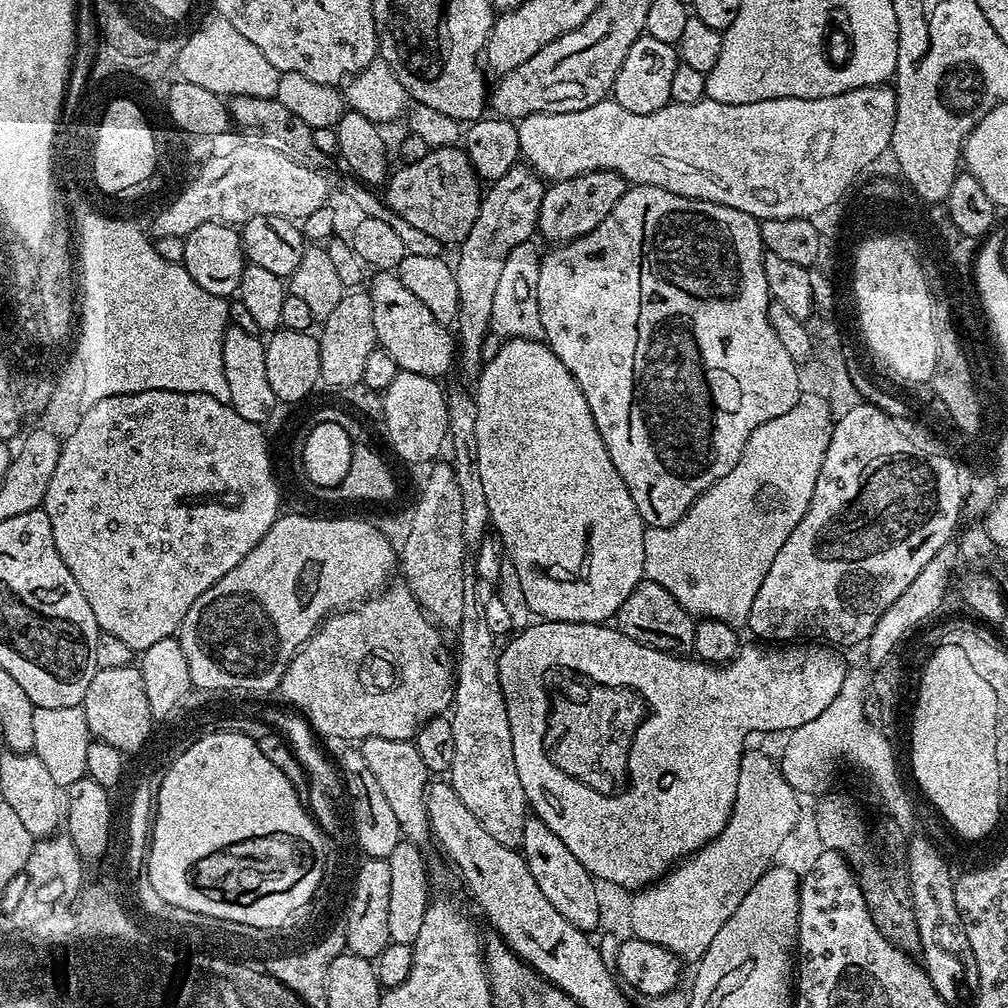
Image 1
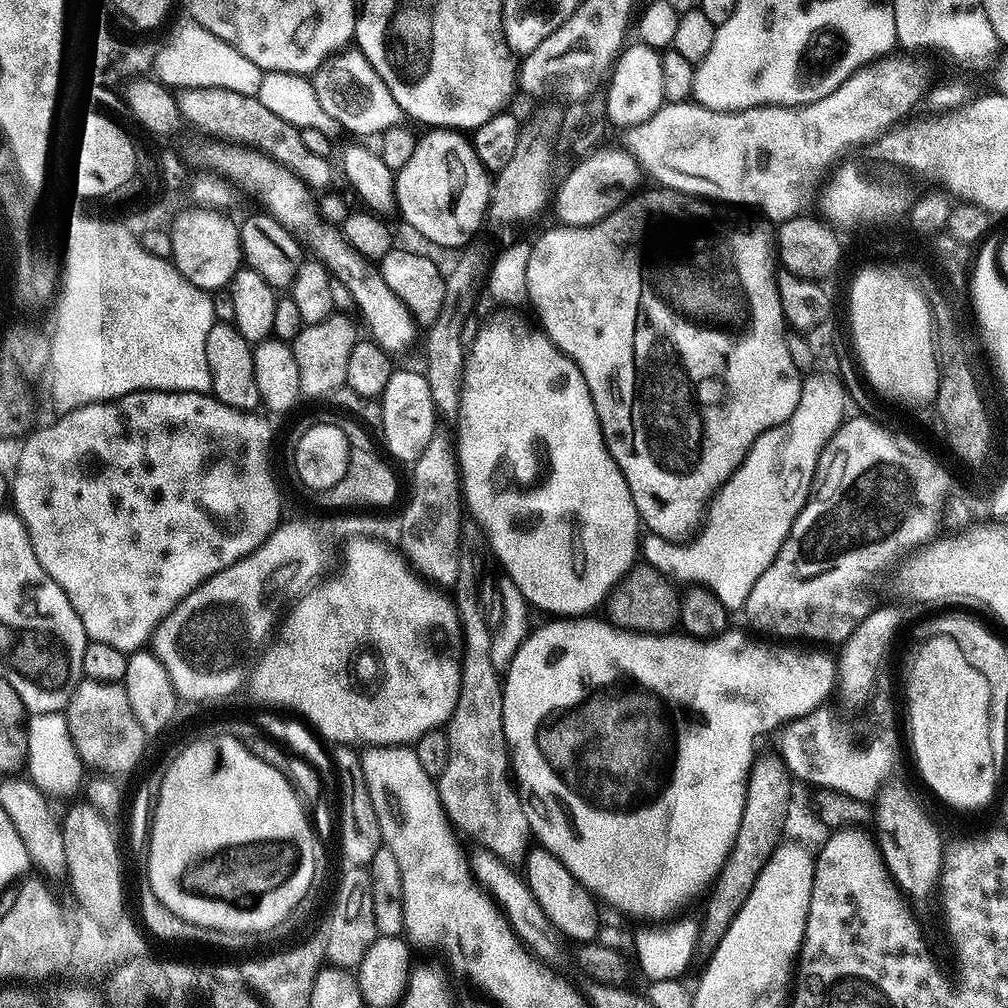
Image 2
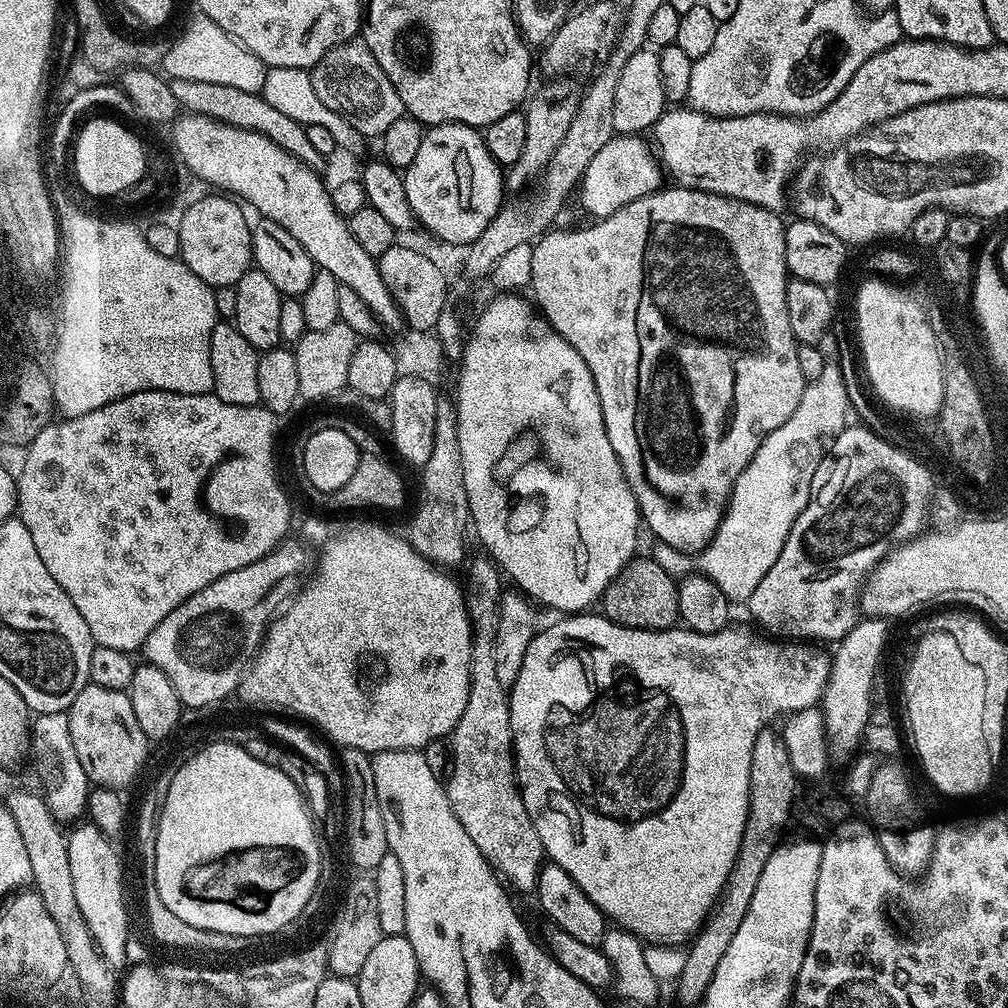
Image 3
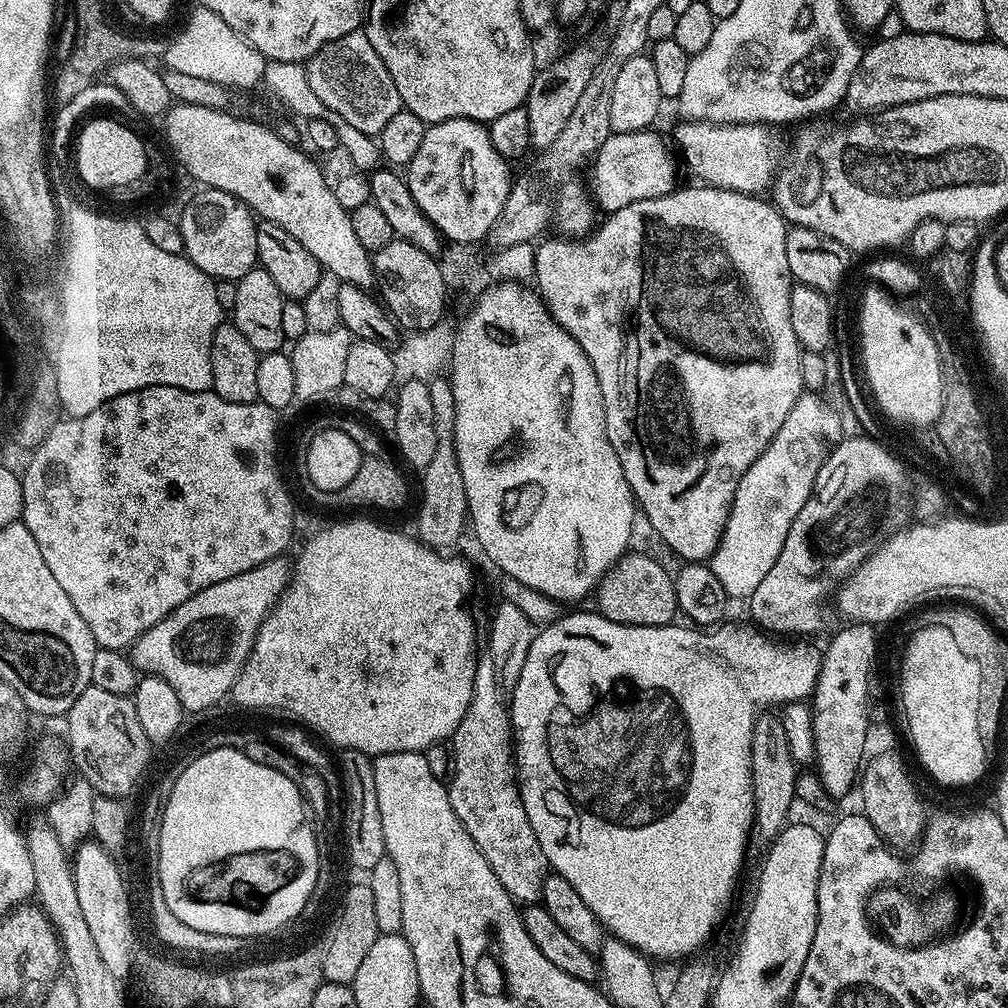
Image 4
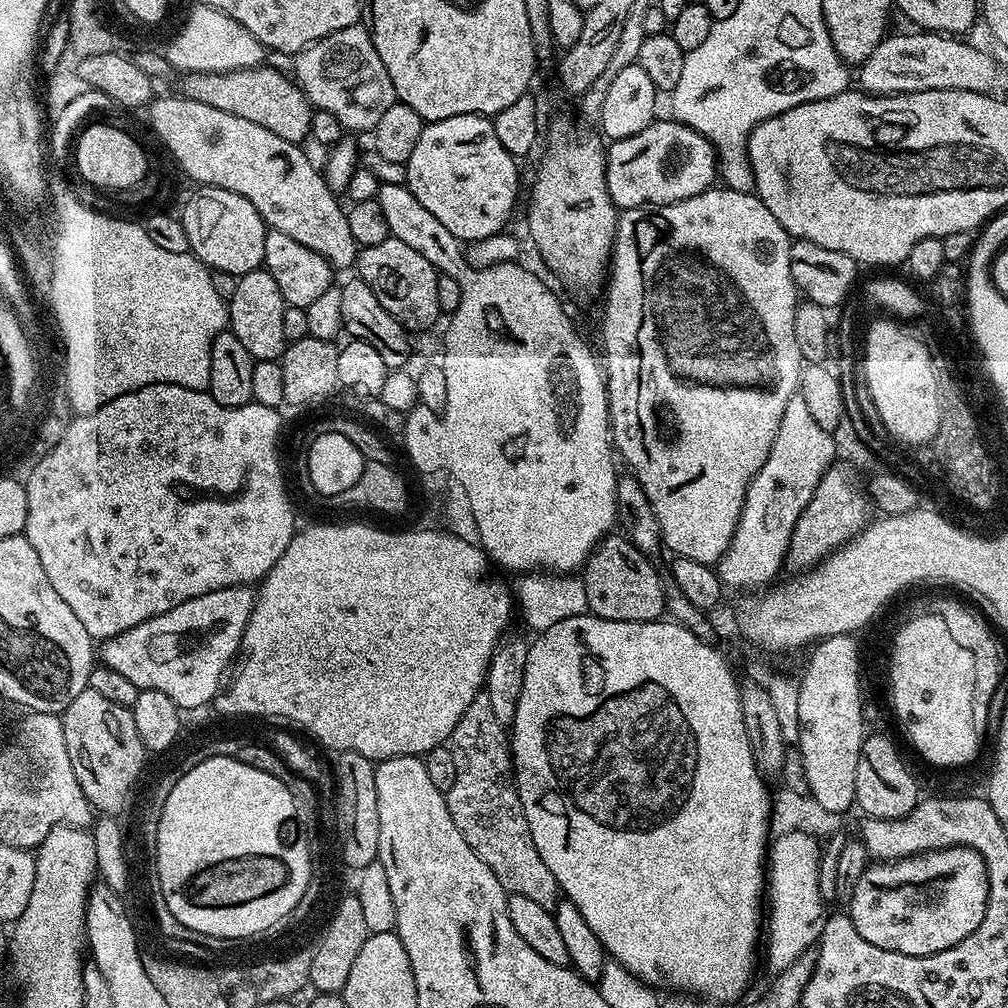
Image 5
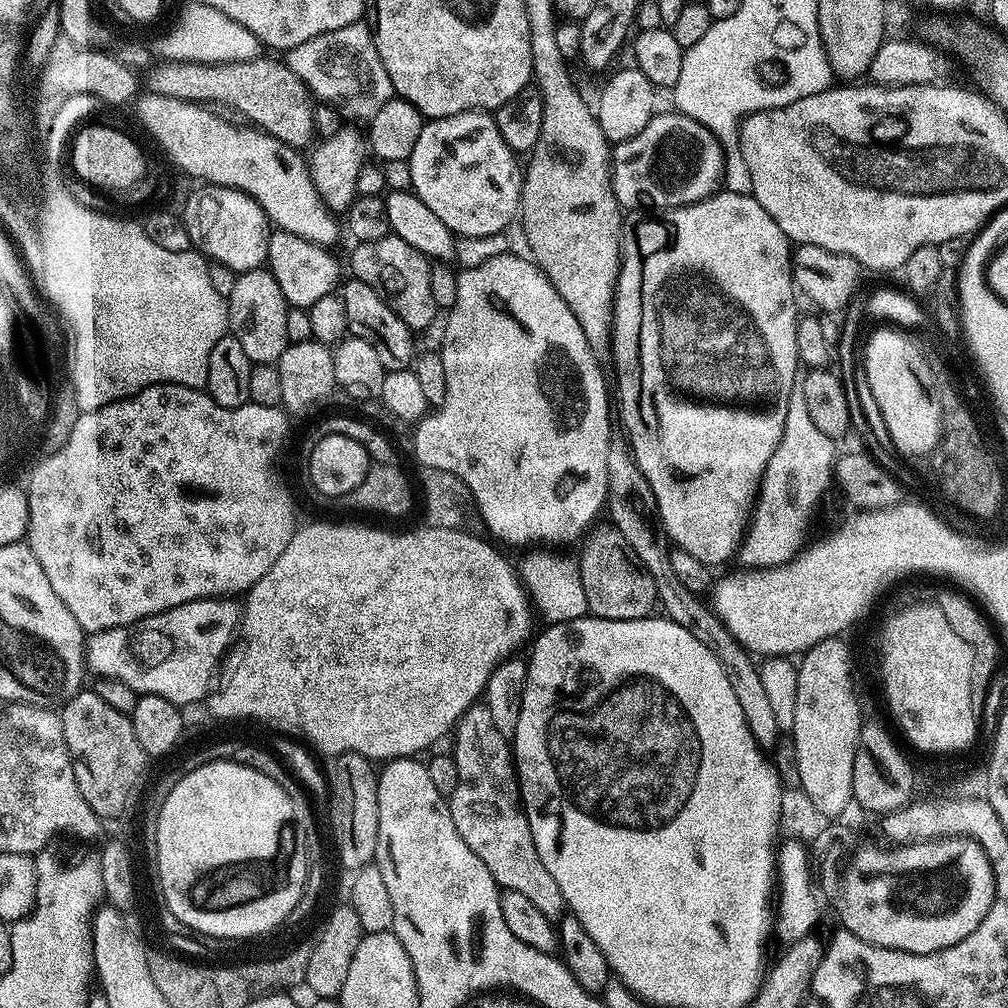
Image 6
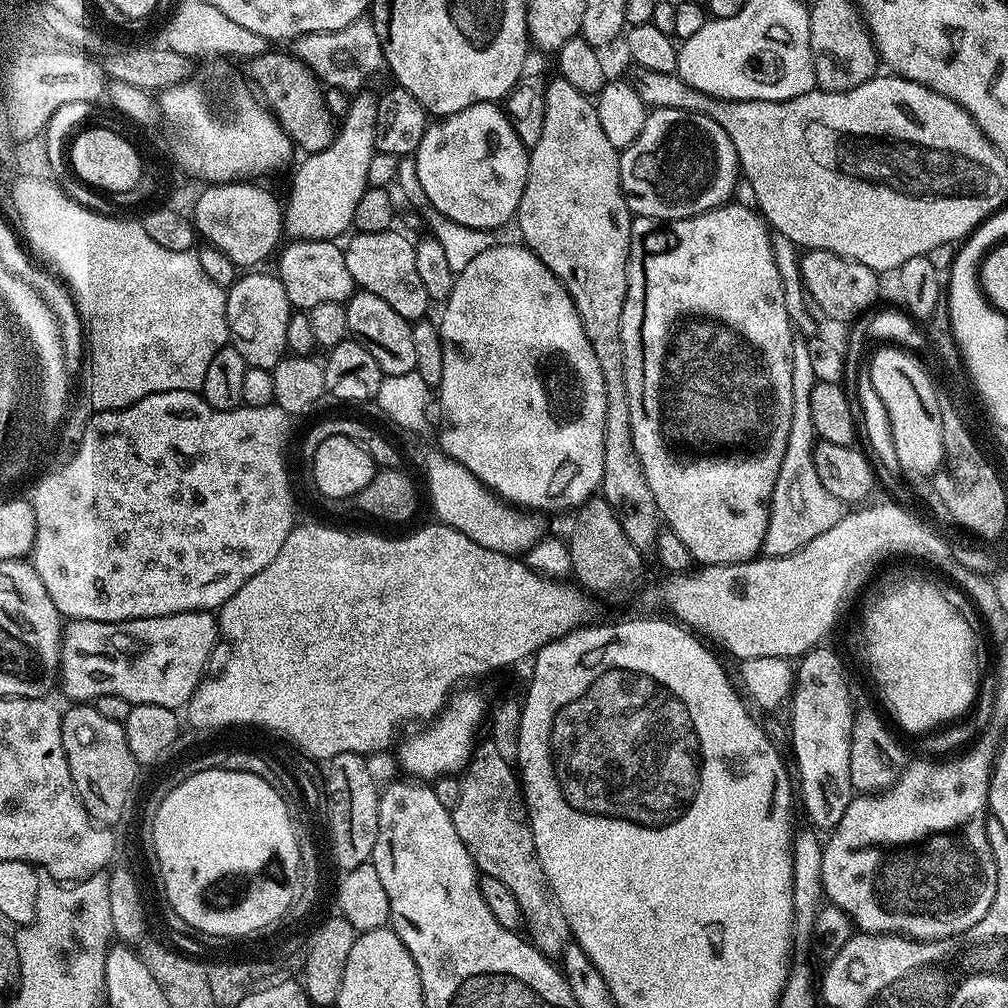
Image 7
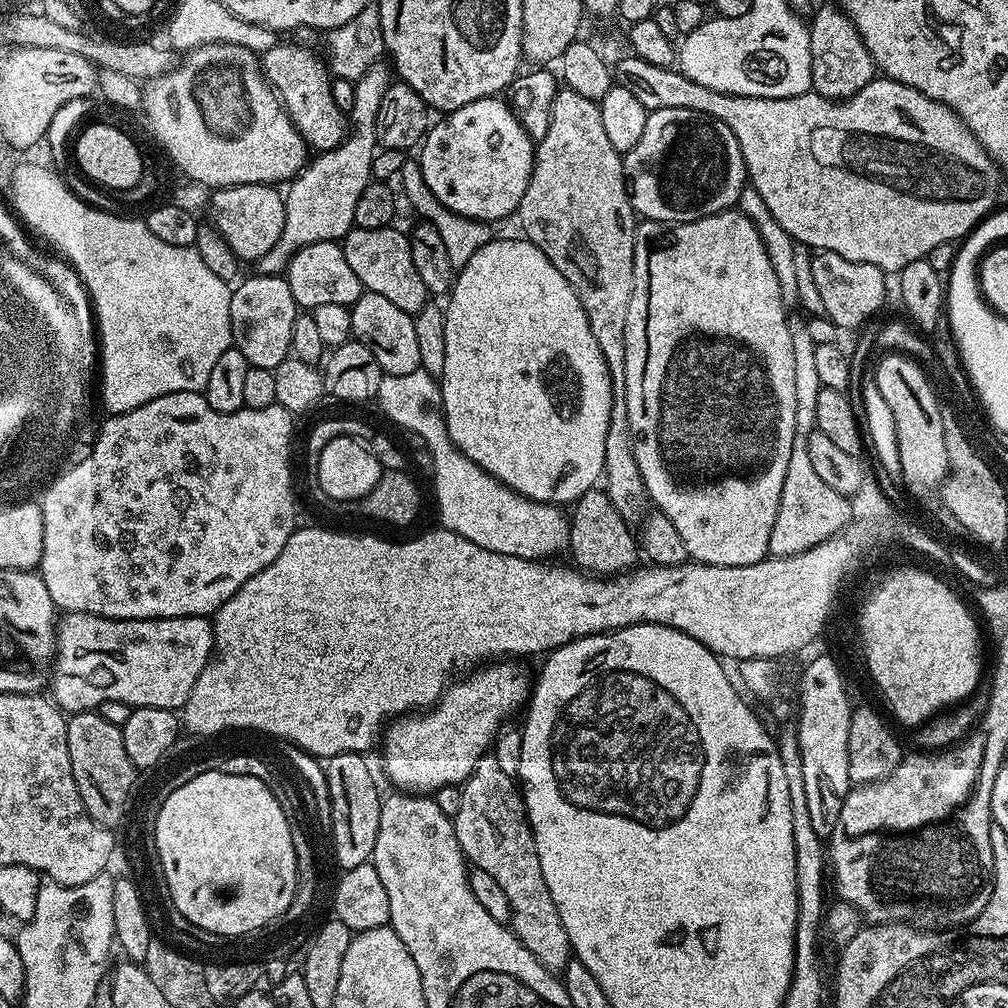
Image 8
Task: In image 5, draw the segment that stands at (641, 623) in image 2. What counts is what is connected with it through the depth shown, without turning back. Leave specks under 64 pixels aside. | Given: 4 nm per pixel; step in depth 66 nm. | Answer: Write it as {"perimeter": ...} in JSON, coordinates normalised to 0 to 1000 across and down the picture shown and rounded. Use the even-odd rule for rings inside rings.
{"perimeter":[[[604,530],[587,545],[577,563],[583,606],[595,615],[637,617],[655,615],[660,610],[659,575],[644,553],[634,548],[622,531]]]}

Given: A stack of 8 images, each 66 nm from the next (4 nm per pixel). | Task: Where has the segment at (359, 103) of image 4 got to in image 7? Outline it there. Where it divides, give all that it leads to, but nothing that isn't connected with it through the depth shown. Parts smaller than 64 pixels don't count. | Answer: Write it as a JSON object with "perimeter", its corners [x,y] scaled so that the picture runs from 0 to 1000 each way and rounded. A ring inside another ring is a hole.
{"perimeter":[[[358,18],[352,20],[347,26],[331,32],[310,32],[298,36],[291,41],[291,53],[313,74],[320,84],[339,88],[346,93],[354,92],[361,86],[378,67],[380,68],[381,55],[379,54],[378,40],[368,19]]]}

